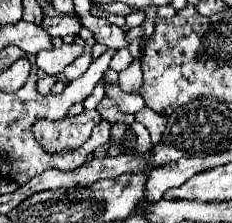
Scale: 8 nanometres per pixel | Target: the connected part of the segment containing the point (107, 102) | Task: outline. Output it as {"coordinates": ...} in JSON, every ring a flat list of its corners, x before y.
{"coordinates":[[105,97,105,99,97,105,97,111,99,111,103,119,107,119,107,121,111,121,111,123,123,123,123,125,129,125,129,127,131,127,131,123,135,121,133,115,123,115,123,113,119,113,119,111,115,109,115,103,113,103,109,97]]}

